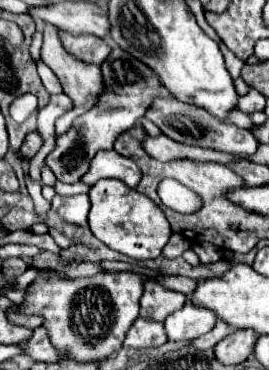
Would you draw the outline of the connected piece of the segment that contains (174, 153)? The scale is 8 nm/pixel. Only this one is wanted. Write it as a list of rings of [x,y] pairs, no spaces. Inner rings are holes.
[[[159,135],[159,137],[147,137],[145,145],[147,153],[151,153],[151,157],[159,159],[159,161],[169,161],[169,159],[179,159],[179,157],[187,157],[187,159],[197,159],[197,161],[217,161],[217,163],[227,163],[229,159],[233,159],[227,153],[219,153],[219,151],[211,151],[211,149],[201,149],[201,147],[191,147],[191,145],[183,145],[183,143],[175,143],[173,139],[169,139],[167,135]]]

